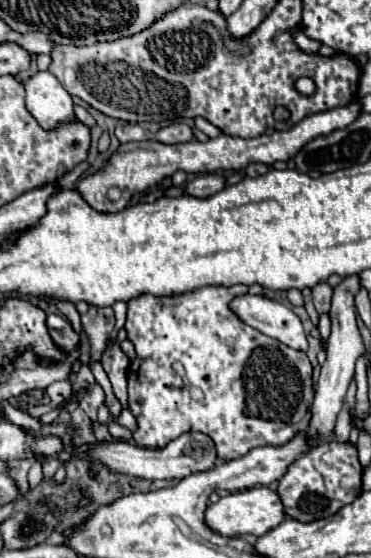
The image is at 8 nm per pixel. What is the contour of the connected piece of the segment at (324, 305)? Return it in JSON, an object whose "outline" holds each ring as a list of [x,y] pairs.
{"outline":[[[326,281],[318,283],[316,287],[312,287],[312,299],[314,299],[314,307],[316,307],[318,313],[324,313],[324,311],[330,309],[332,293],[334,293],[334,289]]]}

